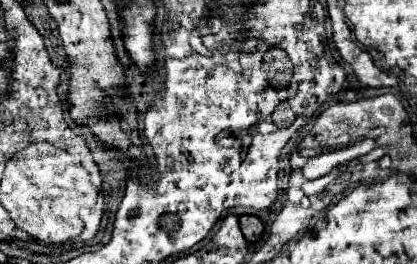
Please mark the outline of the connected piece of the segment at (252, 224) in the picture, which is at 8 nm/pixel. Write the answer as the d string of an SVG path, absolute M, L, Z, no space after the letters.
M240 216L240 228L248 242L256 242L264 232L264 224L258 216Z

